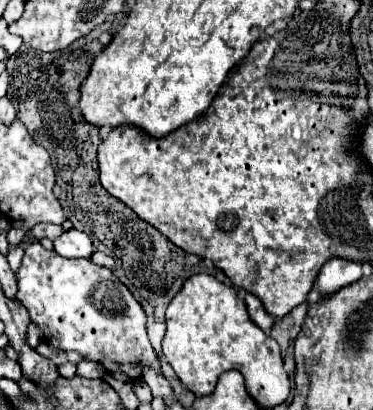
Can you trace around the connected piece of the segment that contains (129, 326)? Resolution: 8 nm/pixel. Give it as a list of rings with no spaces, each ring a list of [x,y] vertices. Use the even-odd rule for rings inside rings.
[[[30,243],[24,249],[24,259],[16,271],[18,295],[16,299],[28,309],[32,323],[36,323],[44,335],[44,341],[62,351],[78,351],[90,361],[100,363],[106,371],[122,371],[130,379],[142,377],[142,363],[160,371],[158,353],[152,349],[146,333],[146,315],[134,295],[124,283],[120,283],[110,269],[94,265],[90,259],[66,259],[56,251],[44,249],[40,243]]]

